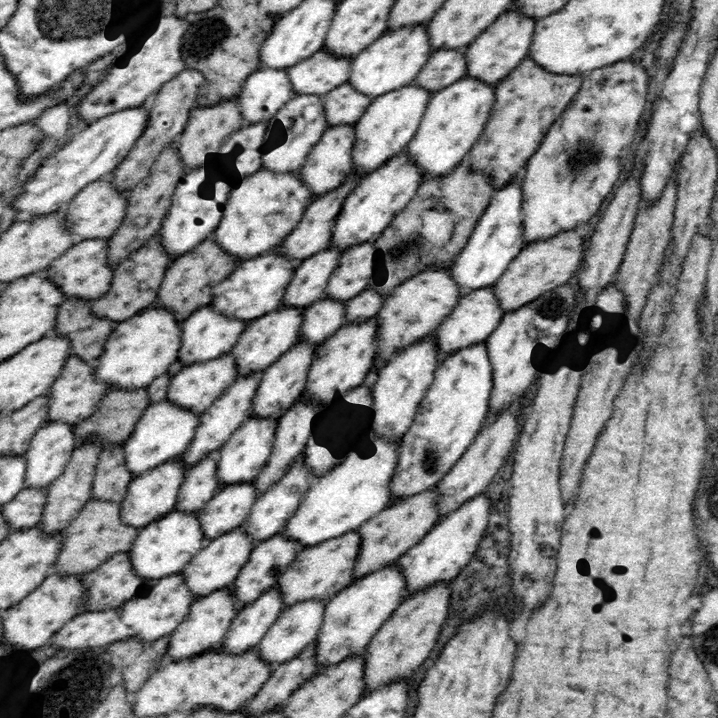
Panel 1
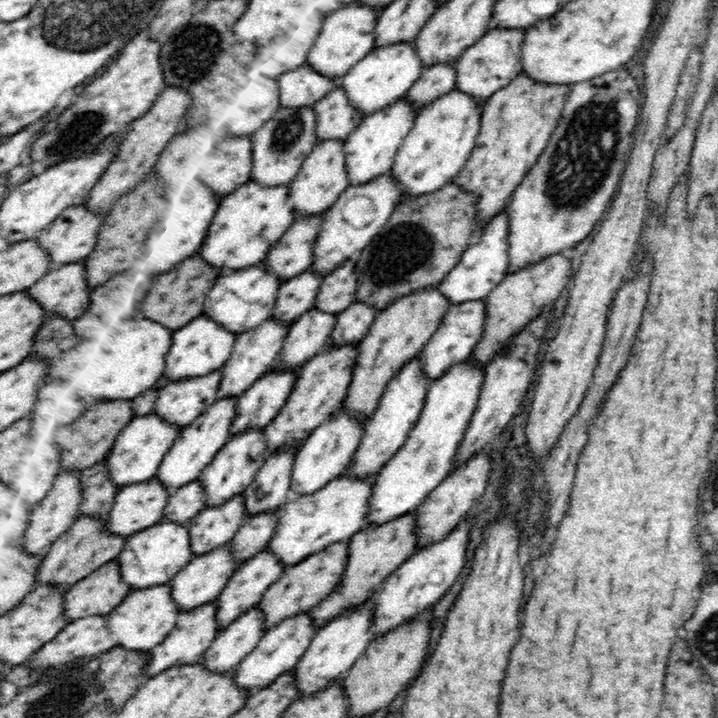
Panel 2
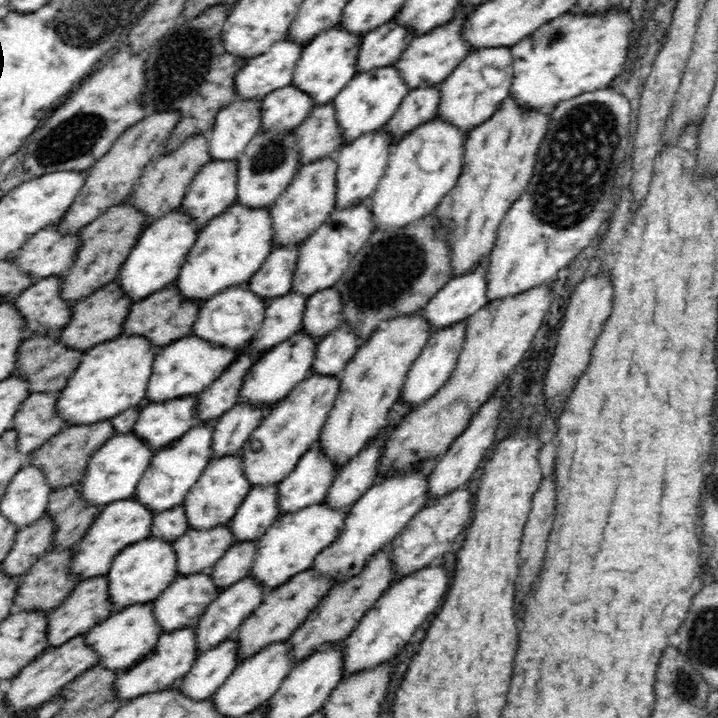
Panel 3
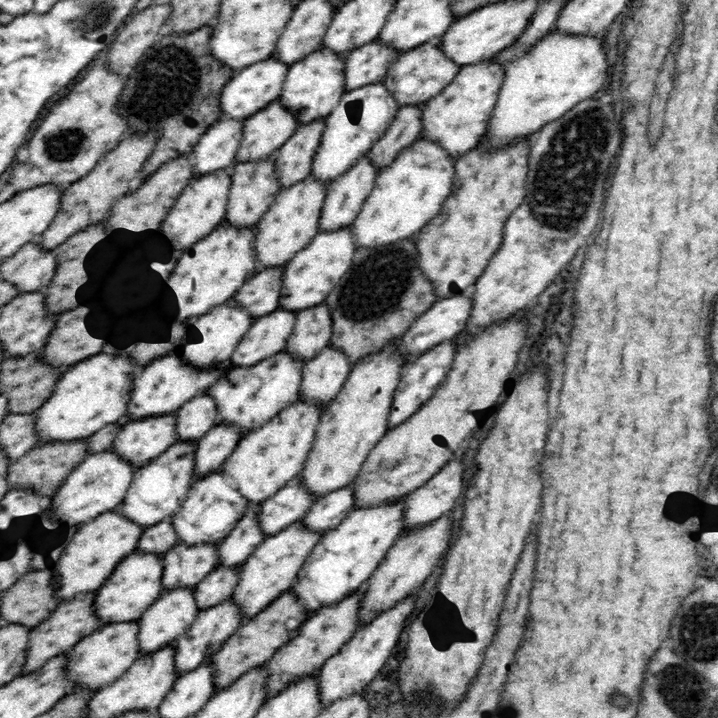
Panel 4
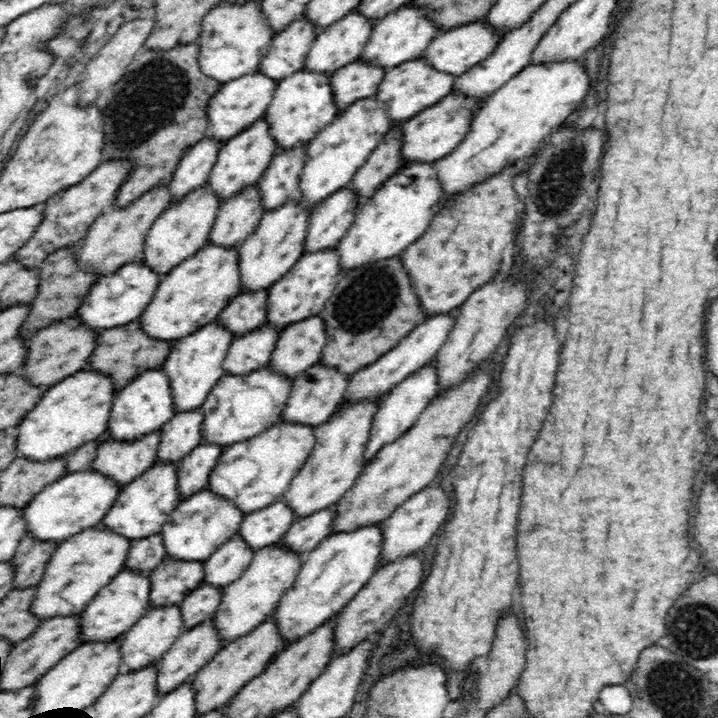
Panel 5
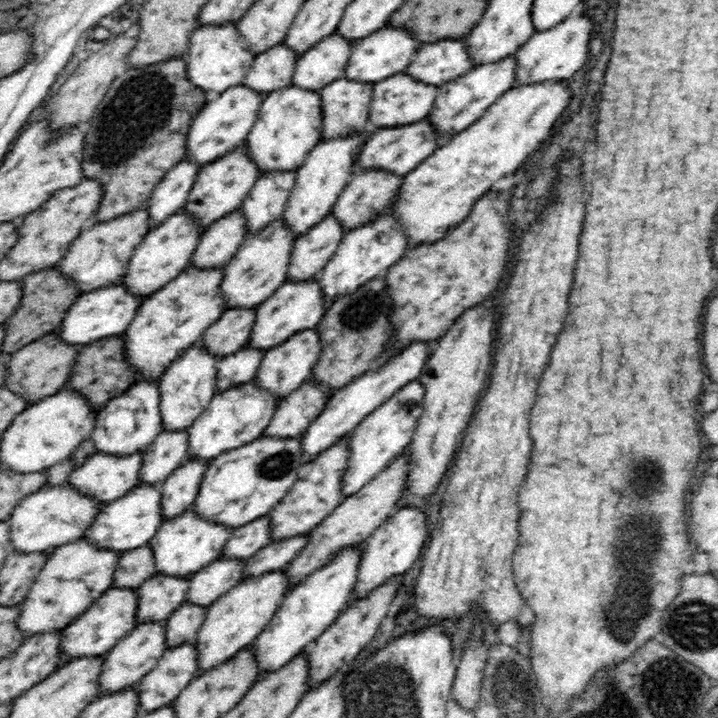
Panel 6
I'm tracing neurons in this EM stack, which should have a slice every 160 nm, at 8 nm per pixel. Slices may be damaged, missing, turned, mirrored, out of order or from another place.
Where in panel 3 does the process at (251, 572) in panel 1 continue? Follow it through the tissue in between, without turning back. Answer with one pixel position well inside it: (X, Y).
(221, 620)

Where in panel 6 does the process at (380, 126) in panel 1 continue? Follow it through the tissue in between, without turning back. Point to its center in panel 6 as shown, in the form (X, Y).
(312, 252)

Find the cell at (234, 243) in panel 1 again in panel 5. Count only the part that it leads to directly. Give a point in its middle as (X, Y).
(195, 293)

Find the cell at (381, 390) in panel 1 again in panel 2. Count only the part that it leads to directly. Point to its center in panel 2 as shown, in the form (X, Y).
(400, 408)

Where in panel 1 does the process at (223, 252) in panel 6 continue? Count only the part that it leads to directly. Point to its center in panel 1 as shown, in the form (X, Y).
(294, 130)

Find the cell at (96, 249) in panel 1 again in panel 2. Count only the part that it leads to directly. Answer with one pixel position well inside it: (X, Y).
(63, 291)

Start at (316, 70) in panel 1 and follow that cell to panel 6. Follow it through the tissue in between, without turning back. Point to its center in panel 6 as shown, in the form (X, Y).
(221, 188)

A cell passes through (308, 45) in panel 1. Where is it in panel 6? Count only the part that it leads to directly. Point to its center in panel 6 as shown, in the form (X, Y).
(227, 119)

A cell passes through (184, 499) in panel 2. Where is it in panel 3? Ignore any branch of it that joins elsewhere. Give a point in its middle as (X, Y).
(170, 525)

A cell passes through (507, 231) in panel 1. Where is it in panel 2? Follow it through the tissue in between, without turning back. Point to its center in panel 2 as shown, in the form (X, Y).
(482, 267)

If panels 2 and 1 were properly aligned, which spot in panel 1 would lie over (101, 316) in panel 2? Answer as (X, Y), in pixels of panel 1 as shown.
(100, 310)

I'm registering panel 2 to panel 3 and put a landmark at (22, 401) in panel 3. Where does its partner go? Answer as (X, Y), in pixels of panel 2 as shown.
(20, 405)

